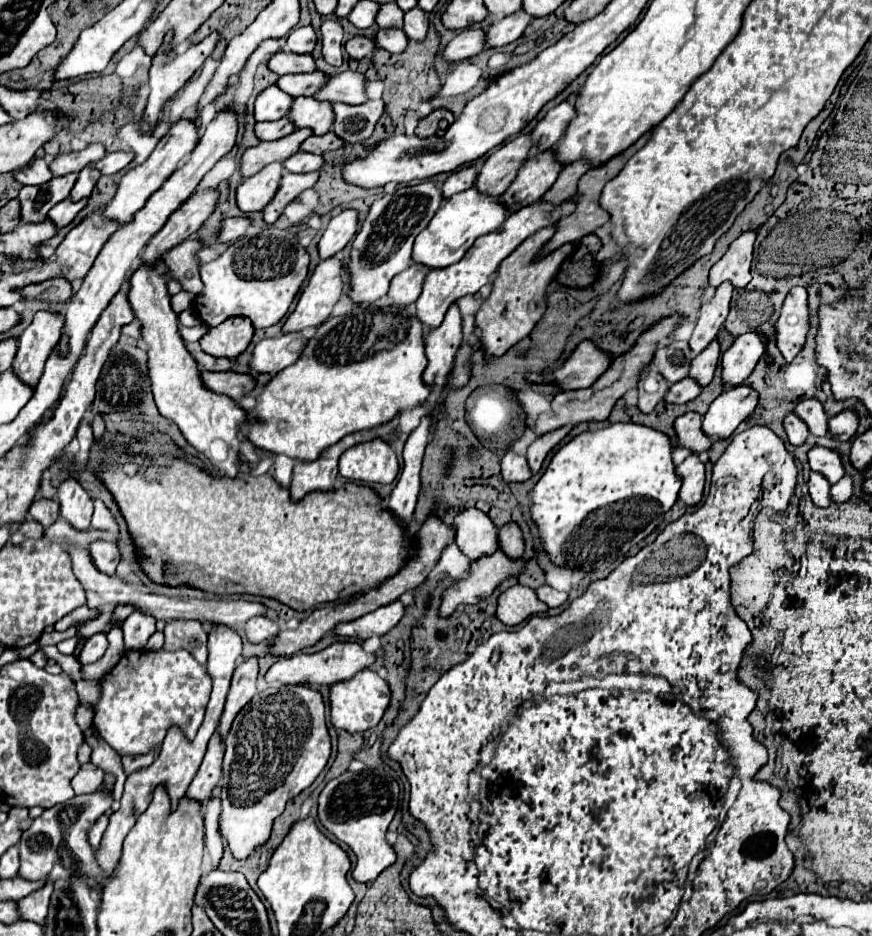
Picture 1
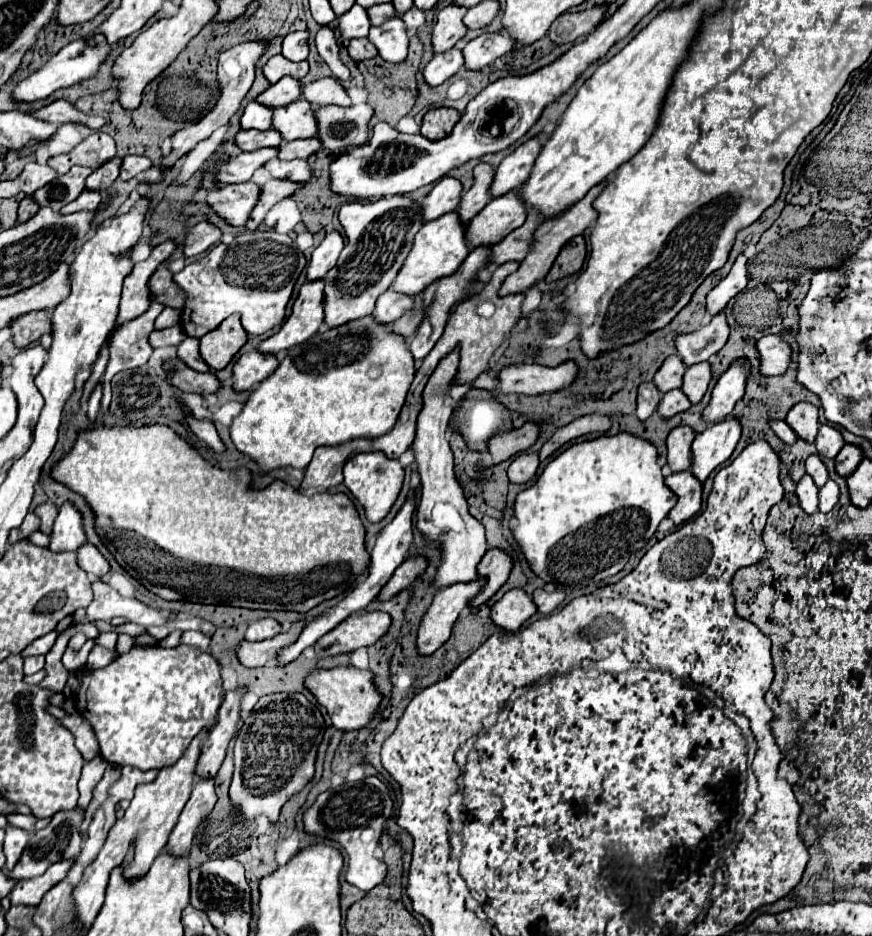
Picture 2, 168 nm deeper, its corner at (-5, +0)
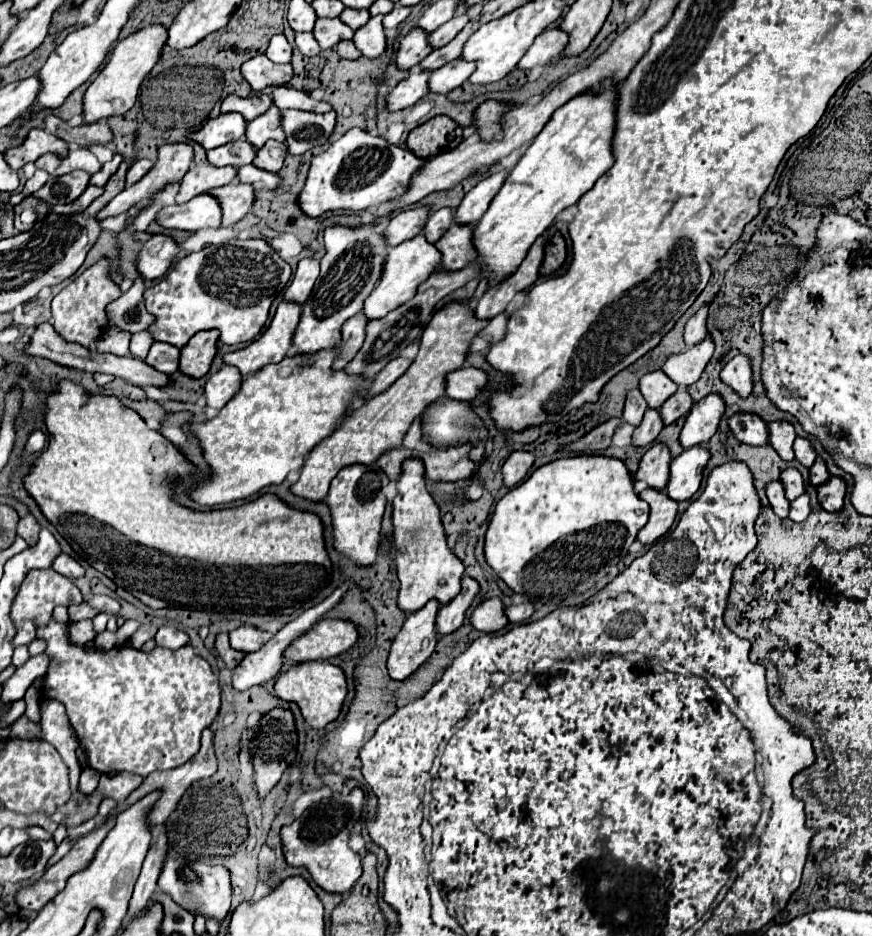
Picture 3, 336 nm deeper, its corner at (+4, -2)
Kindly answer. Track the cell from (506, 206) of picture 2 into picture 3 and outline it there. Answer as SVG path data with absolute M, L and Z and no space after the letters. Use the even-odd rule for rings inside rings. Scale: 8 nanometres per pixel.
M453 224L441 240L437 240L437 248L443 254L443 270L459 270L477 260L477 250L473 248L473 224Z

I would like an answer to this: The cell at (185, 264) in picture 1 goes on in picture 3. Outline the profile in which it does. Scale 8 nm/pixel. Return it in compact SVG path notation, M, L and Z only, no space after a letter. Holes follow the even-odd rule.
M137 278L133 286L121 294L113 304L109 304L111 326L119 326L131 334L149 328L153 324L153 316L149 316L143 300L143 292L147 290L147 282Z

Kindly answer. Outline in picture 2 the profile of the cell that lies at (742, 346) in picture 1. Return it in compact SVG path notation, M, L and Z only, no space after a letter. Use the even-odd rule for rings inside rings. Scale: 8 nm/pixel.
M736 360L716 382L712 390L712 398L708 406L702 412L702 420L708 424L716 424L724 418L728 418L736 406L736 402L744 394L746 386L746 374L748 364L744 360Z

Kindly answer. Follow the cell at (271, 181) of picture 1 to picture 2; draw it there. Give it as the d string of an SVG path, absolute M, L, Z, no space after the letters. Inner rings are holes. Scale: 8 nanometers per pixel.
M254 182L222 186L210 192L206 204L230 226L244 226L250 216L250 208L258 200L258 186Z

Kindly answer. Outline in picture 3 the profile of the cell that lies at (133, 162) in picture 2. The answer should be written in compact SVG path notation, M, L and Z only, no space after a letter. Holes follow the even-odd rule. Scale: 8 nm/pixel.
M135 160L135 162L129 166L129 172L127 172L127 176L125 176L127 186L131 186L131 184L137 182L139 178L143 178L145 172L149 172L151 166L153 166L151 160Z

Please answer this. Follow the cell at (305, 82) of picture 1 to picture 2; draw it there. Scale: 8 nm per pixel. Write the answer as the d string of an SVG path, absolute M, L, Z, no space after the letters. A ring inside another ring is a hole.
M286 76L276 84L272 84L268 90L264 90L262 94L258 94L256 102L268 108L280 108L280 106L286 106L288 102L294 102L300 96L300 92L302 92L300 82Z

